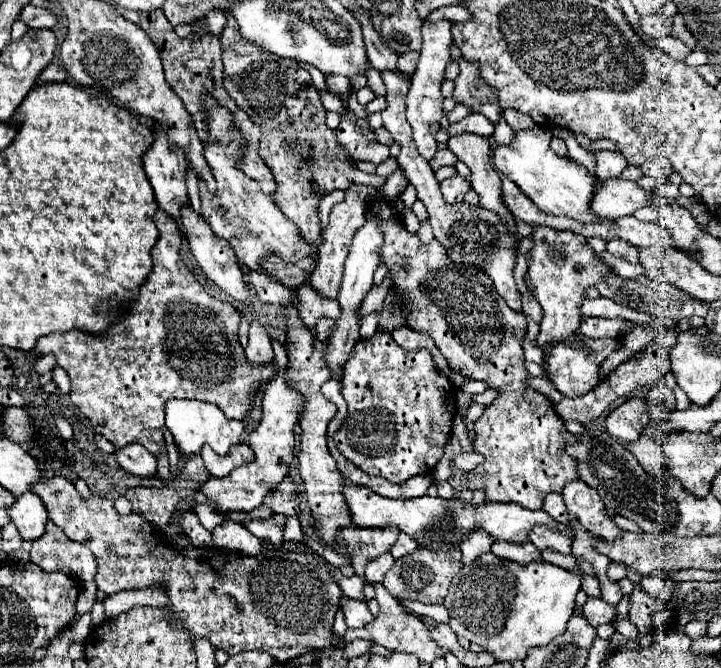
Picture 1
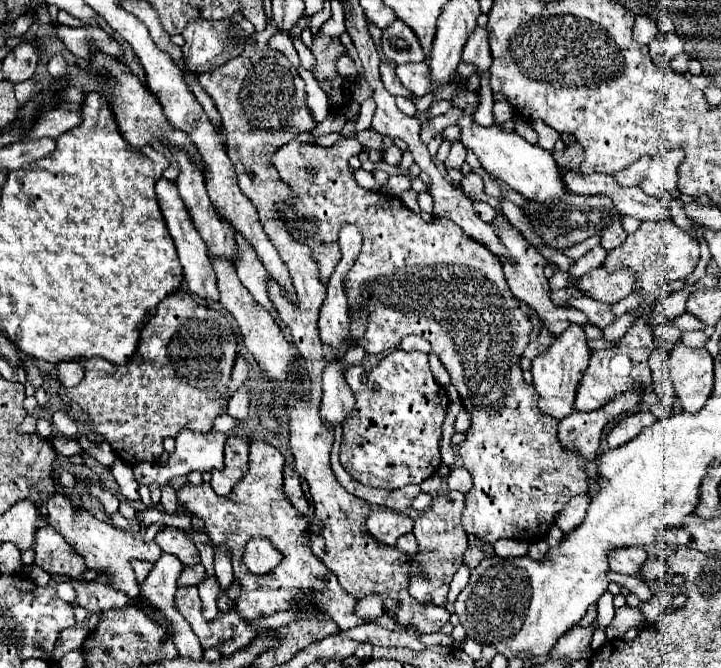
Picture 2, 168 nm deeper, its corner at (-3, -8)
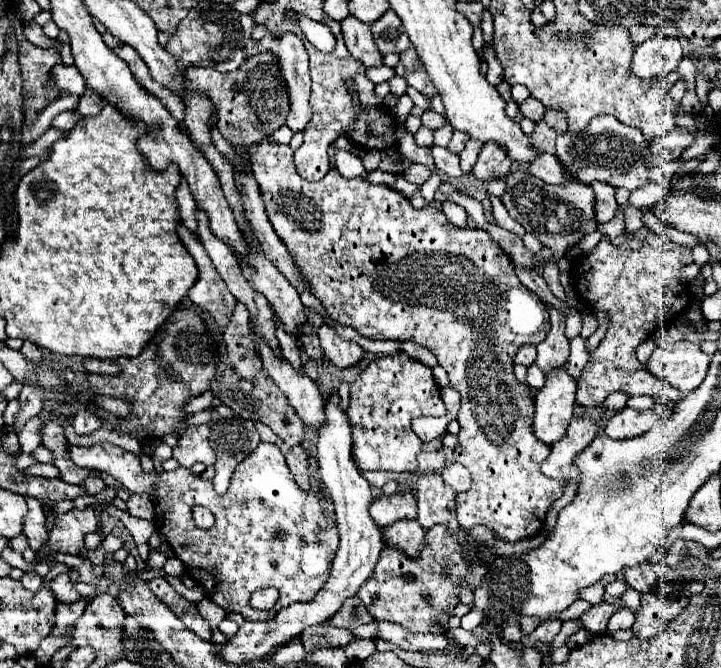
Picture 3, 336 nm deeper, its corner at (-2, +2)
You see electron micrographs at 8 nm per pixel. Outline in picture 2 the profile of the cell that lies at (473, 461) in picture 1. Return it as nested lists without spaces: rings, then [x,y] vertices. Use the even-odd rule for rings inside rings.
[[[460,467],[460,469],[452,469],[450,475],[448,475],[448,487],[450,489],[458,489],[460,493],[468,493],[470,487],[472,487],[472,477],[470,473]]]

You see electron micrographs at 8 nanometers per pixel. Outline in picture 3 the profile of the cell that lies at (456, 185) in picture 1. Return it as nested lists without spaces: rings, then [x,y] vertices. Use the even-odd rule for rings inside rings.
[[[483,145],[475,167],[471,169],[471,175],[481,179],[481,181],[491,181],[491,179],[503,179],[511,171],[509,159],[497,145]]]

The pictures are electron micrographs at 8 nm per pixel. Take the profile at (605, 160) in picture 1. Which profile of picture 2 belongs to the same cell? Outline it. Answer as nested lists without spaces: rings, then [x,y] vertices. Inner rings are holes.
[[[642,156],[638,161],[628,165],[626,169],[614,173],[614,179],[624,185],[624,187],[638,186],[642,180],[648,175],[649,168],[651,168],[652,158]]]

